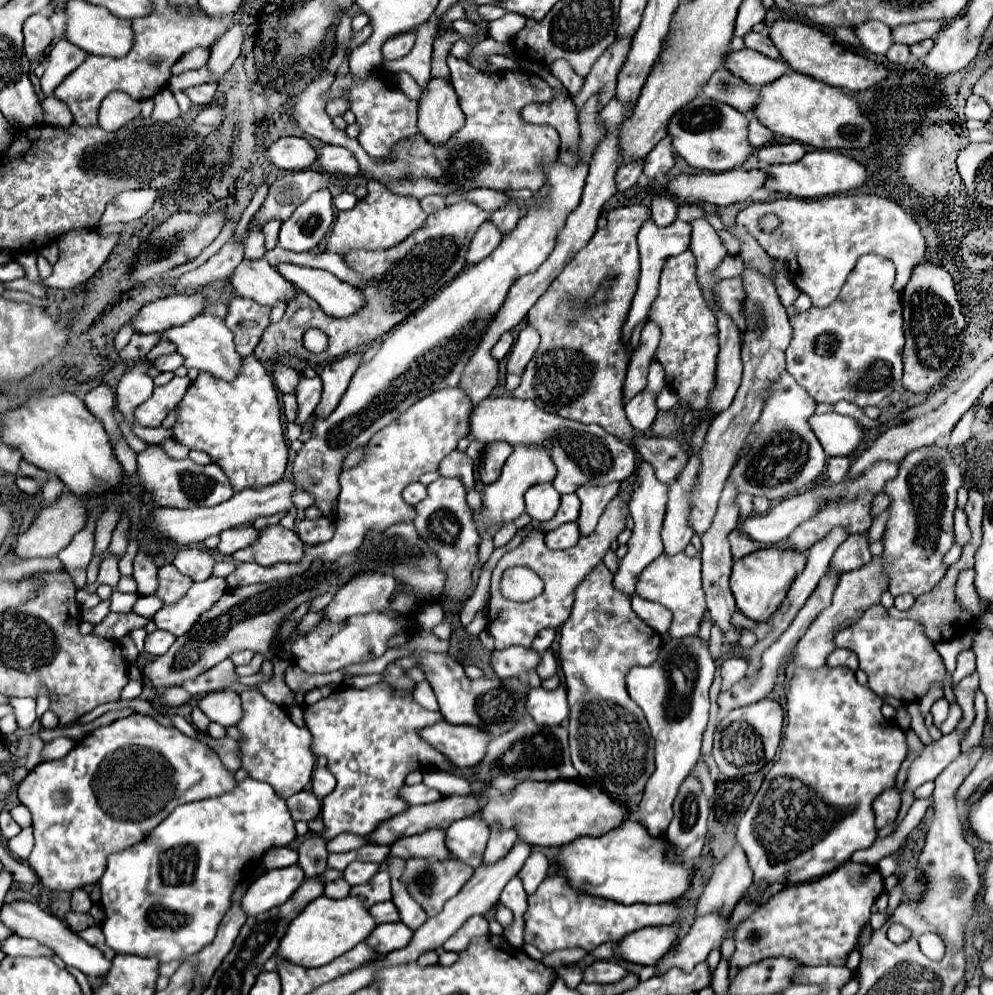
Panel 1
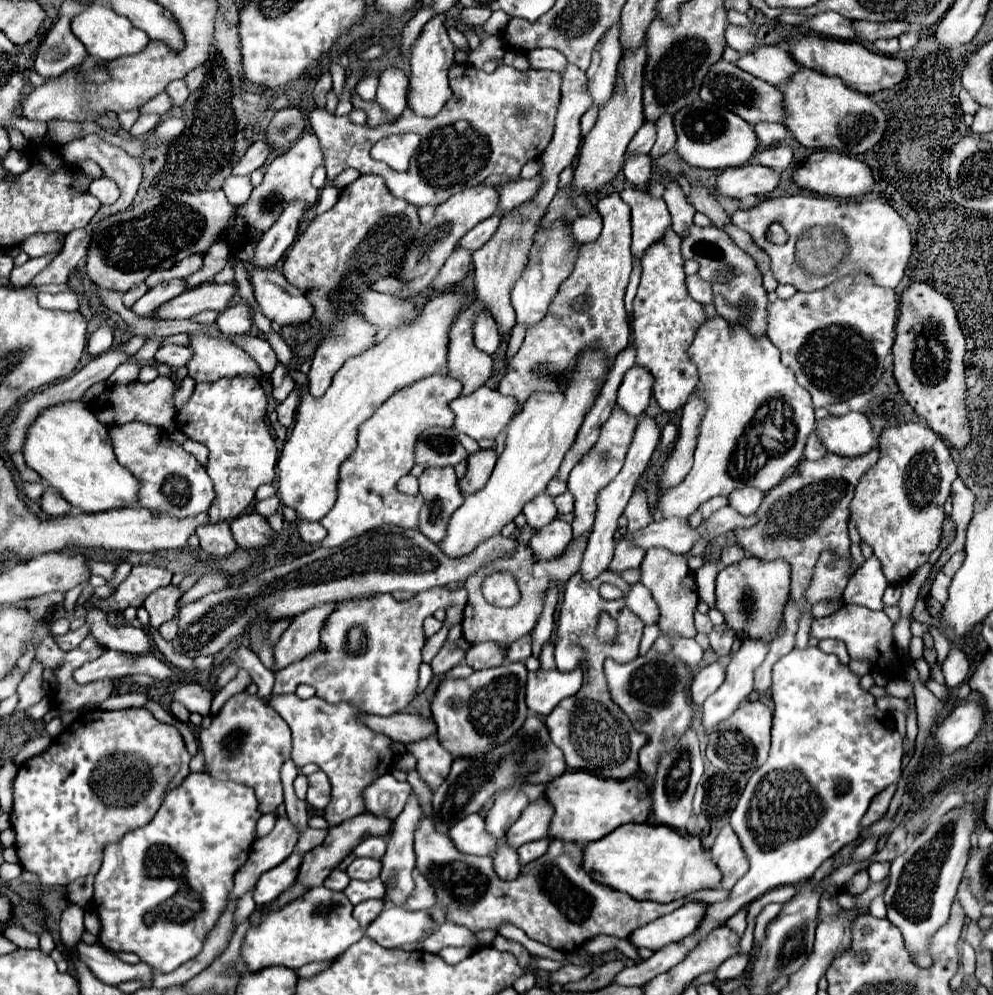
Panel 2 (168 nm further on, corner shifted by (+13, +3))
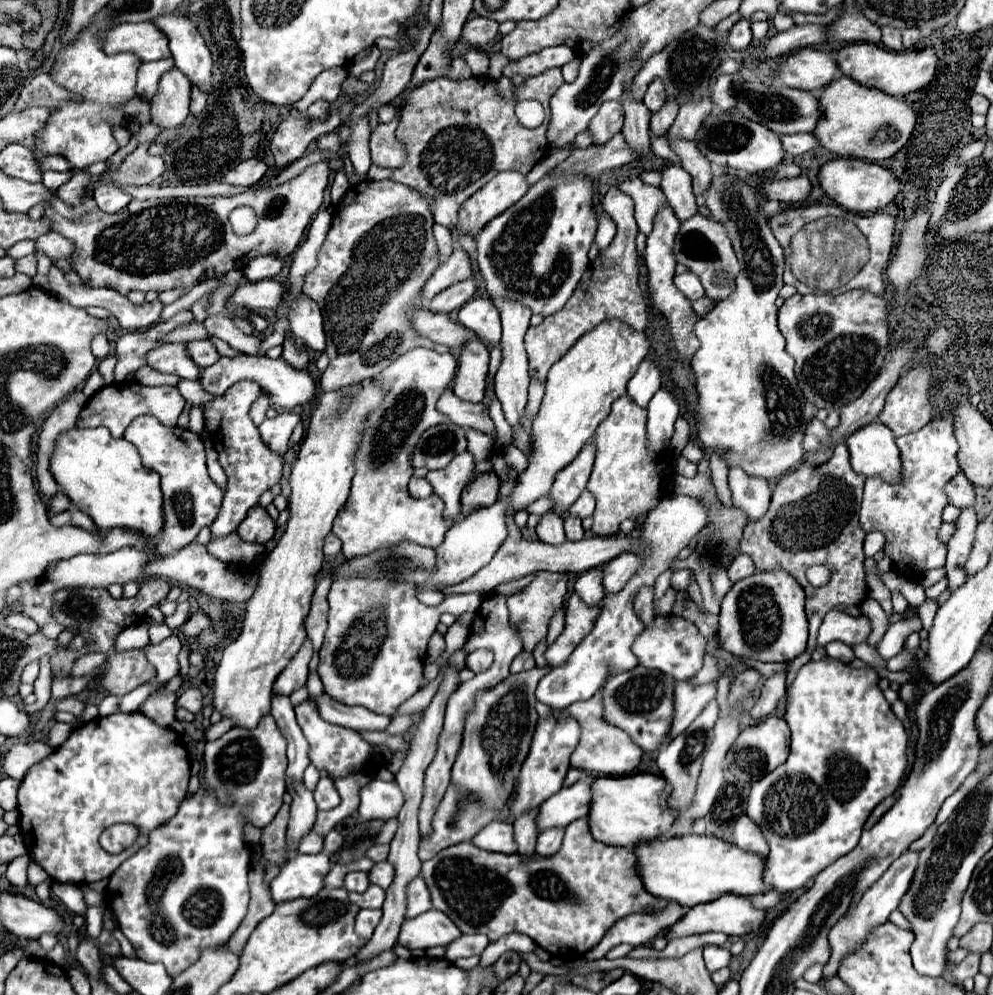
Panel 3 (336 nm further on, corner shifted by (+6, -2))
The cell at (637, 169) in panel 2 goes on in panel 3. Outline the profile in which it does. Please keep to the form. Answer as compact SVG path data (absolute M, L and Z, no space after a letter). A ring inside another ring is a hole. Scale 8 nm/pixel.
M630 90L622 94L622 106L626 114L622 134L626 136L626 142L644 158L650 152L650 136L648 136L650 110L642 102L634 102L630 98Z

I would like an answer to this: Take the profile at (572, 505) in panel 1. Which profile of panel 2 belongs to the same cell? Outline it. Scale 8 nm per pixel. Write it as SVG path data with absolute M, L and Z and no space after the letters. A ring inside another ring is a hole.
M563 493L563 495L557 495L557 497L555 497L555 507L557 507L559 515L571 513L571 511L573 511L573 499L571 499L571 493Z

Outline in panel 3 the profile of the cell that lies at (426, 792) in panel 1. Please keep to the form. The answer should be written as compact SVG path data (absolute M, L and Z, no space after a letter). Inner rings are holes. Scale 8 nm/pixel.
M370 780L360 790L358 814L362 820L370 820L370 818L390 820L390 818L398 816L402 802L404 802L404 798L402 798L402 792L398 790L396 782Z

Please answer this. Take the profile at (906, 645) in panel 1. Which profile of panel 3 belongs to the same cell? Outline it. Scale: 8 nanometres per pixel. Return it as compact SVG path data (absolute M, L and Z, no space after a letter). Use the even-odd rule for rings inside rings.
M830 610L820 626L818 644L826 646L832 640L840 640L840 642L846 642L852 646L852 644L864 642L870 632L872 632L872 626L870 626L870 620L866 616L854 618L846 612Z

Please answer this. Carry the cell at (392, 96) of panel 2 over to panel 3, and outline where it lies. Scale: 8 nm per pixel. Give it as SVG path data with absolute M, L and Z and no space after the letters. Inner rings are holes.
M400 118L392 124L380 124L370 138L370 150L372 150L372 162L382 168L398 168L402 162L406 162L406 150L402 150L402 144L396 140L394 130L398 126Z

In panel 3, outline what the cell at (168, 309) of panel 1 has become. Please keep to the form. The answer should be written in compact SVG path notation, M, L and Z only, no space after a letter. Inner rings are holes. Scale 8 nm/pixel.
M262 280L254 286L250 286L250 282L242 282L230 296L230 302L236 306L246 306L250 310L258 308L276 310L284 298L284 292L286 286L276 280Z

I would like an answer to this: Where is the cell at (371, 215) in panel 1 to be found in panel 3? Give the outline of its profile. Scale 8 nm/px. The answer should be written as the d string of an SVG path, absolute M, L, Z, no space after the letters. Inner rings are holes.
M394 180L358 182L334 206L332 226L318 252L318 266L306 274L302 290L308 298L318 302L324 314L324 330L328 340L326 354L330 358L330 366L320 378L320 388L324 392L342 390L354 382L370 380L398 356L416 346L435 348L432 340L422 344L424 336L412 328L410 320L410 310L422 304L422 286L442 262L432 236L432 226L434 216L428 200L418 190Z

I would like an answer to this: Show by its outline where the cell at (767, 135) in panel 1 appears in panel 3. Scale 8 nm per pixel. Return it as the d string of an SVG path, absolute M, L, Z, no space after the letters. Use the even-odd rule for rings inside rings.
M792 134L792 136L782 136L782 146L790 156L800 156L812 148L818 146L818 140L814 134Z

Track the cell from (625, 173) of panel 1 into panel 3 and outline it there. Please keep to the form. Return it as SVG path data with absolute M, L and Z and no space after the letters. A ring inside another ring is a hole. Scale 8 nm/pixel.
M670 98L664 102L664 106L652 114L652 120L650 120L650 128L656 136L664 136L668 132L668 128L672 126L676 114L680 110L680 104L676 102L676 98Z

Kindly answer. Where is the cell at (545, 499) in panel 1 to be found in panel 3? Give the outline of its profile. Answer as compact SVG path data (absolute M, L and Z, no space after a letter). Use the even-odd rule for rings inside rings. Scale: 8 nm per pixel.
M548 512L540 518L540 524L536 526L536 534L542 542L546 544L552 544L552 546L558 546L562 542L566 542L566 534L564 534L564 528L562 528L562 518Z

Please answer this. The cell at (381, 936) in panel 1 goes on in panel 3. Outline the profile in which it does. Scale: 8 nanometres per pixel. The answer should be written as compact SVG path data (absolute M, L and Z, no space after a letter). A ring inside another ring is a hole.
M428 910L418 918L404 920L398 942L408 950L426 950L432 946L448 946L460 936L462 932L446 914L442 914L440 910Z

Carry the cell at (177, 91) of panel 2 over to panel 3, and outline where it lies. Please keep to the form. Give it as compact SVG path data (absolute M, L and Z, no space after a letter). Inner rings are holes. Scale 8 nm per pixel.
M178 68L166 72L160 78L158 92L150 100L152 122L158 124L162 130L180 126L188 116L190 90L192 90L190 80Z

